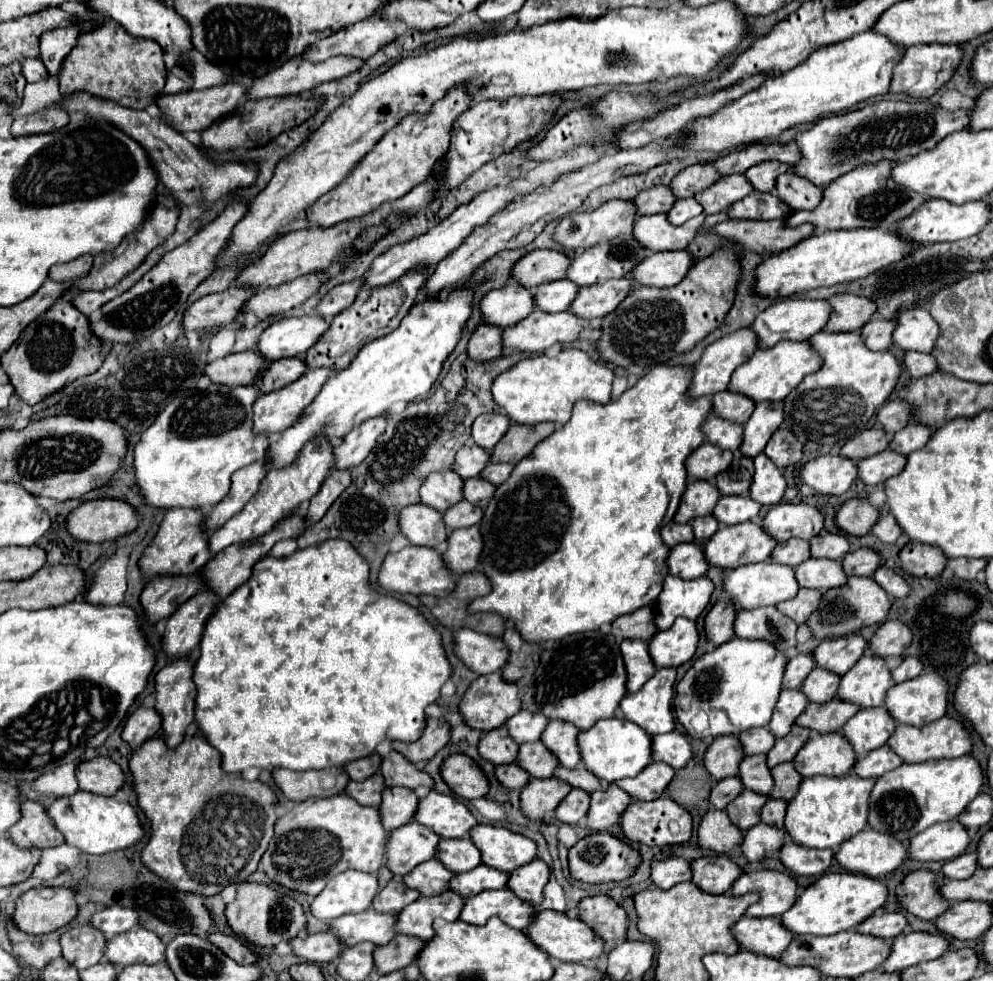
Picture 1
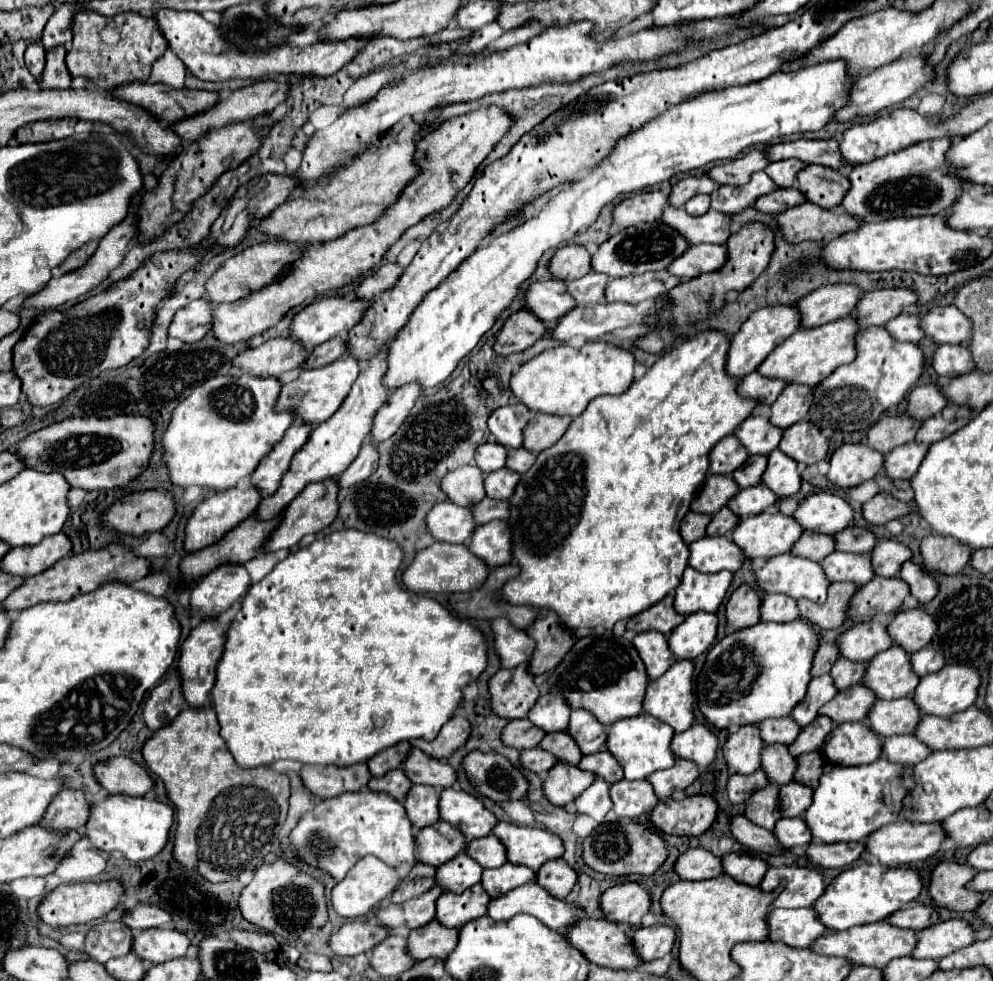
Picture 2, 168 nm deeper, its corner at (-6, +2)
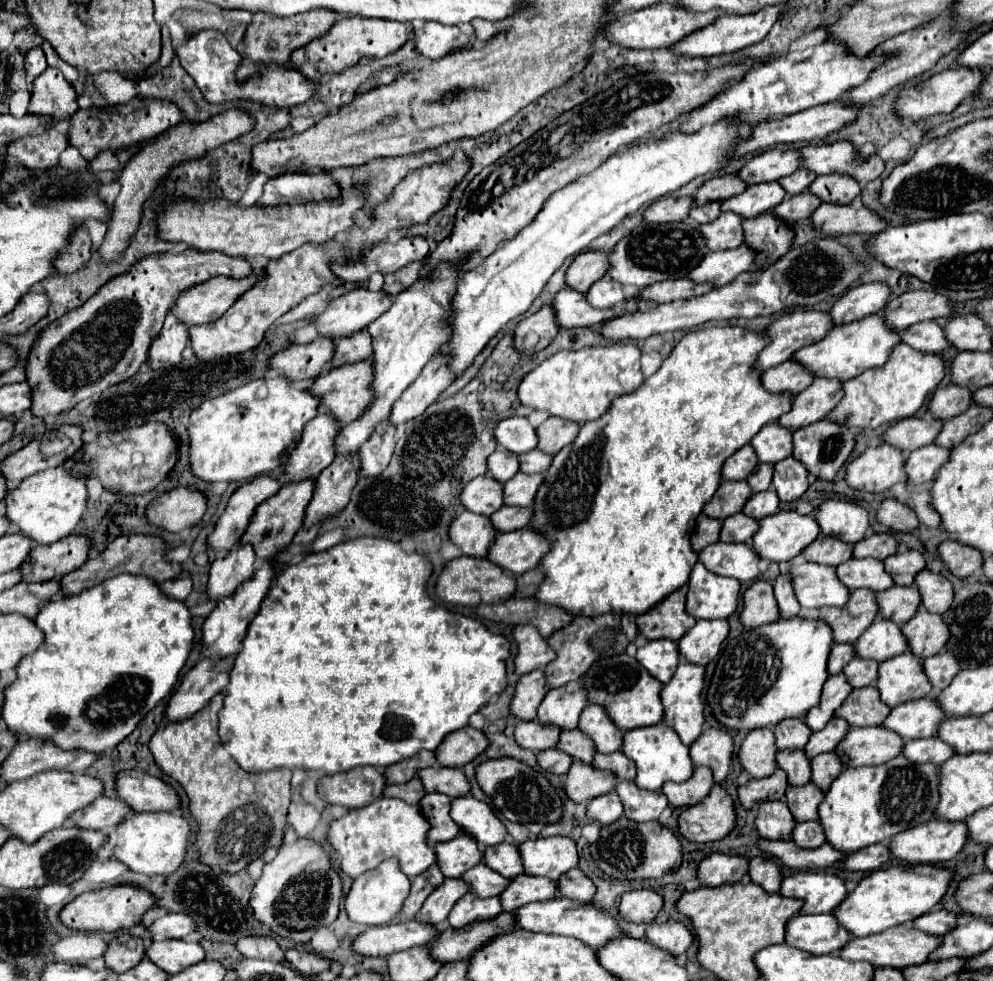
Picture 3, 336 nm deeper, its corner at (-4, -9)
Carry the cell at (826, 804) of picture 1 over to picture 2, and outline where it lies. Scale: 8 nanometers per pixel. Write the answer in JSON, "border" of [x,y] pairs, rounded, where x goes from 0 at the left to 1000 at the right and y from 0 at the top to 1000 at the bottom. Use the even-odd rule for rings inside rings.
{"border":[[[890,773],[870,781],[838,781],[836,787],[828,789],[826,799],[818,811],[818,820],[810,828],[810,836],[818,848],[818,854],[826,858],[836,860],[870,856],[890,840],[902,838],[906,818],[918,803],[918,781],[896,779]]]}

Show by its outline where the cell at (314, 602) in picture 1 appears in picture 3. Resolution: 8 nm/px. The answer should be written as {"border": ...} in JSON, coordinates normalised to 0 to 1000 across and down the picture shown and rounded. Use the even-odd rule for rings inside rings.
{"border":[[[361,547],[346,551],[334,560],[312,564],[298,576],[290,576],[278,588],[278,594],[264,613],[264,621],[250,639],[250,647],[244,655],[244,664],[238,670],[236,682],[232,686],[232,696],[228,700],[226,721],[222,723],[222,753],[224,759],[232,766],[238,778],[252,788],[280,784],[280,782],[302,782],[302,784],[322,784],[330,790],[350,786],[365,780],[391,782],[399,776],[417,772],[423,764],[439,766],[445,753],[471,739],[473,729],[481,727],[497,708],[504,708],[510,698],[510,672],[514,670],[514,653],[495,645],[483,631],[467,629],[451,623],[447,617],[439,615],[429,598],[437,578],[433,570],[421,562],[409,564],[403,554],[391,551],[385,547]]]}

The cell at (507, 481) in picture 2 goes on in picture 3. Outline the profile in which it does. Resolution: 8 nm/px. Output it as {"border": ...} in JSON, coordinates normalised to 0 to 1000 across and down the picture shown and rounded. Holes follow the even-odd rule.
{"border":[[[522,482],[514,490],[508,492],[508,513],[510,515],[522,515],[522,517],[534,517],[540,507],[540,498],[544,496],[546,484],[530,484]]]}

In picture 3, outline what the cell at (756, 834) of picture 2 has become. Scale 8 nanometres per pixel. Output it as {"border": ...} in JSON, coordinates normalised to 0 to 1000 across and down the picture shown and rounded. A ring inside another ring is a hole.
{"border":[[[765,857],[765,865],[788,878],[796,886],[806,886],[806,888],[830,888],[832,884],[850,878],[854,870],[846,870],[844,865],[838,865],[838,861],[830,859],[828,863],[822,865],[806,865],[800,861],[800,857]]]}

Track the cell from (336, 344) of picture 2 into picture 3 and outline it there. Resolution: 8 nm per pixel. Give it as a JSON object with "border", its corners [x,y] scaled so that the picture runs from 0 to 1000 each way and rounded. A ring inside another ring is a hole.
{"border":[[[365,335],[363,339],[356,339],[354,344],[346,344],[338,348],[338,360],[334,370],[338,374],[348,370],[359,370],[375,364],[375,344],[371,344],[371,337]]]}

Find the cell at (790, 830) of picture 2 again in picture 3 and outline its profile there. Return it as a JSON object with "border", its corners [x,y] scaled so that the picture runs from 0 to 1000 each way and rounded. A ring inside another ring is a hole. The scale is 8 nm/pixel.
{"border":[[[812,837],[812,839],[804,839],[800,845],[800,853],[802,861],[810,863],[810,865],[820,865],[830,861],[830,845],[826,845],[826,837]]]}

